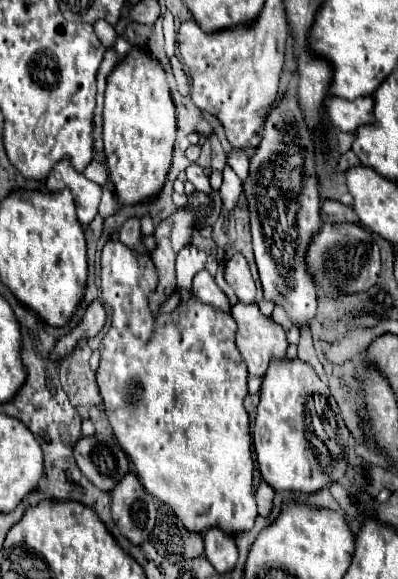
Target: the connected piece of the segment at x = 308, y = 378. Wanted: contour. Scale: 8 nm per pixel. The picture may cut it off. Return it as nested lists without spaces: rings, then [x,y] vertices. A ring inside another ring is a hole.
[[[270,361],[270,367],[262,381],[260,391],[260,403],[256,409],[256,423],[252,431],[252,445],[258,469],[262,473],[262,479],[274,489],[274,491],[300,491],[304,495],[314,495],[320,489],[328,487],[330,483],[342,481],[346,473],[346,459],[340,457],[332,461],[332,469],[326,473],[318,465],[316,453],[306,439],[306,423],[304,423],[304,411],[306,401],[310,395],[318,391],[328,391],[326,383],[320,381],[316,371],[300,361]]]

